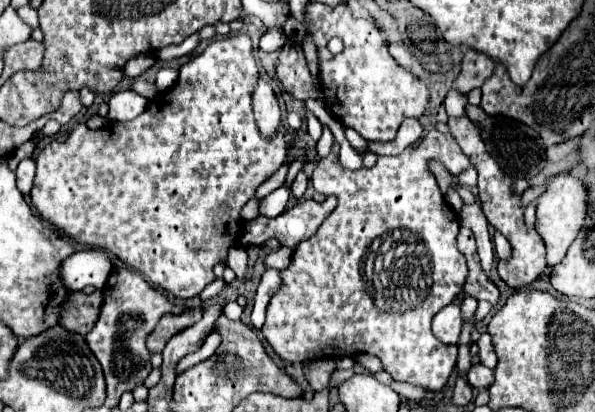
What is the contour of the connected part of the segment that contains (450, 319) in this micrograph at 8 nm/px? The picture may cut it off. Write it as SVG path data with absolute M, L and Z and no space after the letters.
M448 305L432 321L434 335L448 345L456 345L459 341L462 317L460 317L460 305Z

